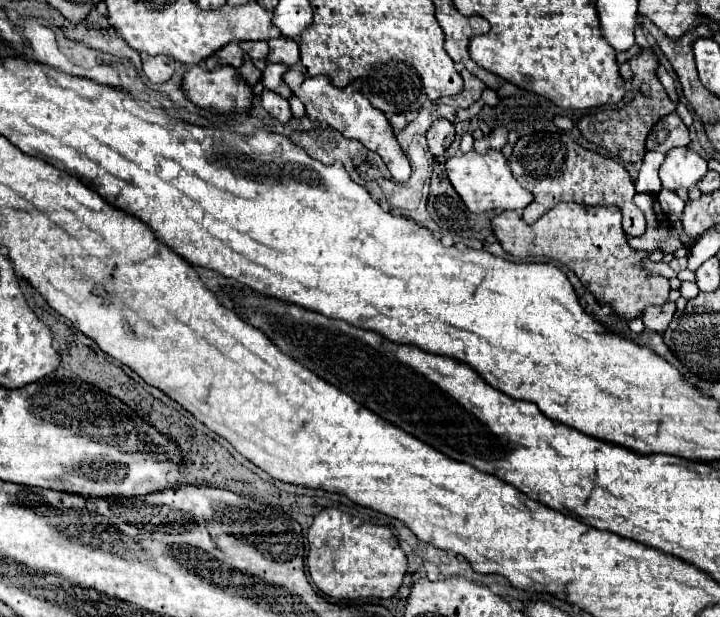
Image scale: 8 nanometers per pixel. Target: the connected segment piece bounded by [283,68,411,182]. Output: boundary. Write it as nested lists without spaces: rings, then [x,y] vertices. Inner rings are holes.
[[[289,68],[285,74],[283,74],[283,82],[293,90],[293,94],[305,104],[307,108],[307,116],[315,122],[325,122],[329,124],[331,128],[339,130],[345,138],[355,138],[359,140],[361,144],[365,144],[369,150],[377,152],[391,176],[397,180],[397,182],[407,182],[409,176],[411,176],[411,168],[409,168],[409,160],[403,156],[397,140],[395,140],[395,134],[393,134],[393,128],[389,126],[385,114],[377,108],[371,106],[371,102],[355,88],[355,84],[349,84],[345,88],[337,88],[333,82],[329,82],[327,76],[313,76],[313,78],[307,78],[295,70],[295,68]]]

